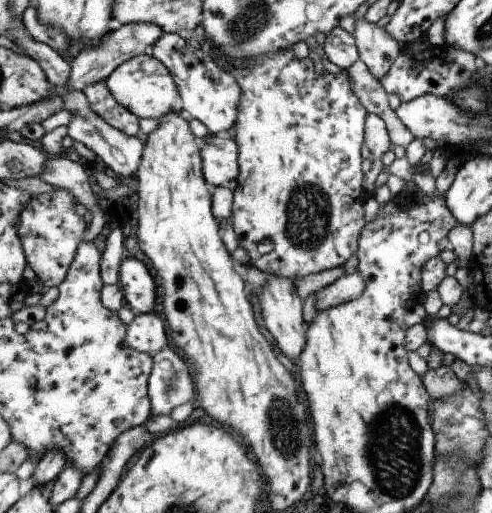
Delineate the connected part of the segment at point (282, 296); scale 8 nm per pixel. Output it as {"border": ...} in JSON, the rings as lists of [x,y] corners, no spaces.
{"border":[[[270,275],[265,281],[265,291],[261,293],[259,301],[266,329],[276,340],[276,345],[293,363],[299,361],[308,345],[309,324],[304,318],[304,299],[297,293],[297,284],[292,279]]]}

